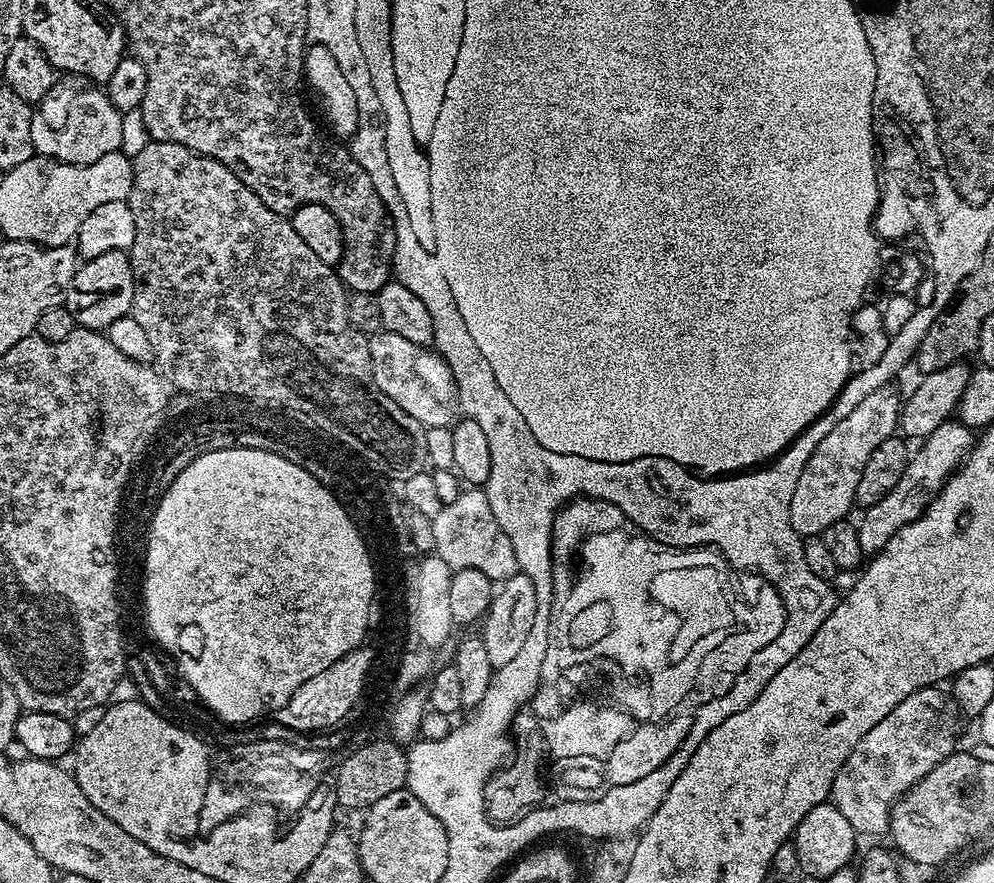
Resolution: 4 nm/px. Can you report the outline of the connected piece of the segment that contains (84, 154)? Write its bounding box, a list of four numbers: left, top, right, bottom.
[30,90,122,164]

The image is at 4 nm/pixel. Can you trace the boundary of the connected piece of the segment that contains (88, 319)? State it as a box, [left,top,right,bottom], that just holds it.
[63,250,134,330]

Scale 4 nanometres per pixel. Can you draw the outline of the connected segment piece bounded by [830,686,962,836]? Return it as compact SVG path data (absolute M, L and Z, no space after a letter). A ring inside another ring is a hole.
M943 687L923 688L898 702L850 754L832 784L831 803L835 804L857 833L880 836L889 831L892 808L916 783L957 751L956 731L962 713Z

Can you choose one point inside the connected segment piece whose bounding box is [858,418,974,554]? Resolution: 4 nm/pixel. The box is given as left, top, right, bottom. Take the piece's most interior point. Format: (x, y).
(942, 453)

